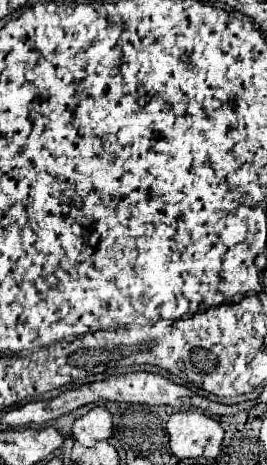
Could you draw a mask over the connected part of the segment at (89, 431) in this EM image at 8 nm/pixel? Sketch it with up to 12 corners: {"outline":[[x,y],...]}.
{"outline":[[94,407],[78,417],[72,437],[84,447],[112,435],[112,415]]}

